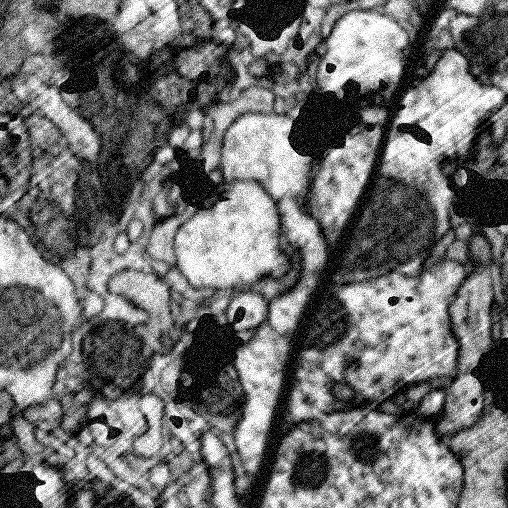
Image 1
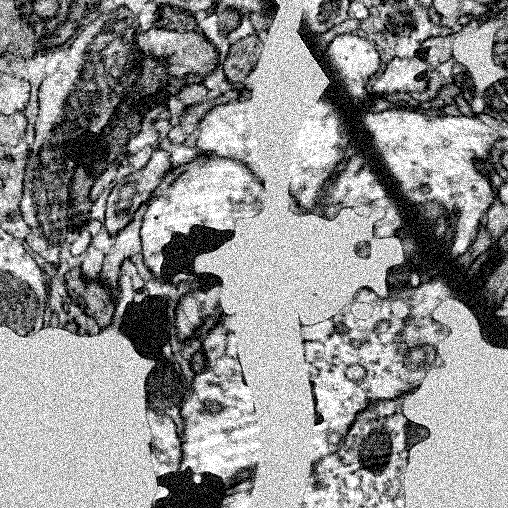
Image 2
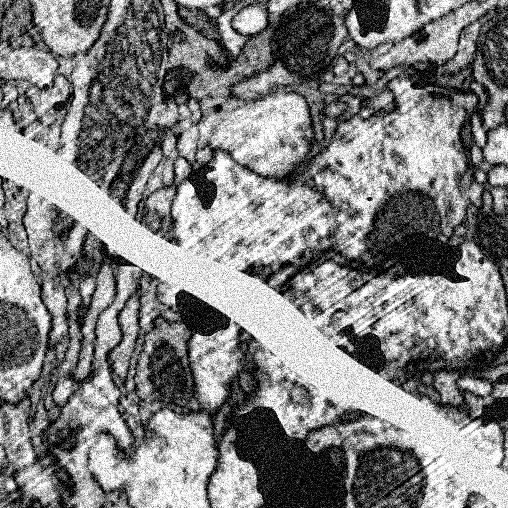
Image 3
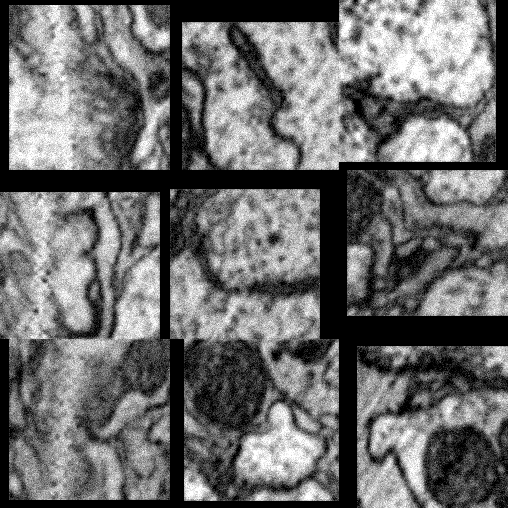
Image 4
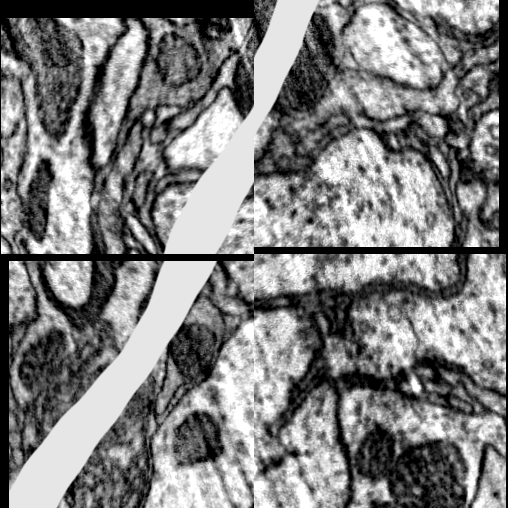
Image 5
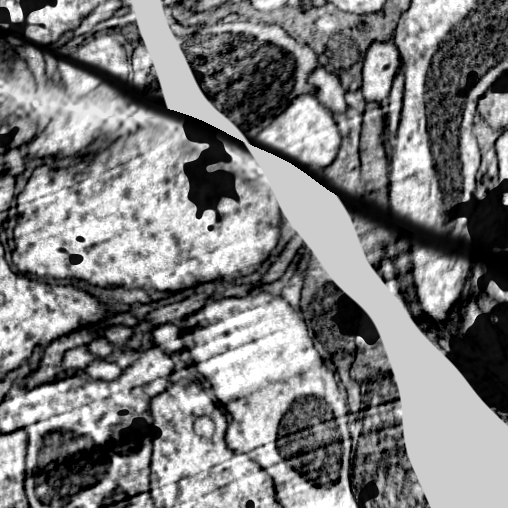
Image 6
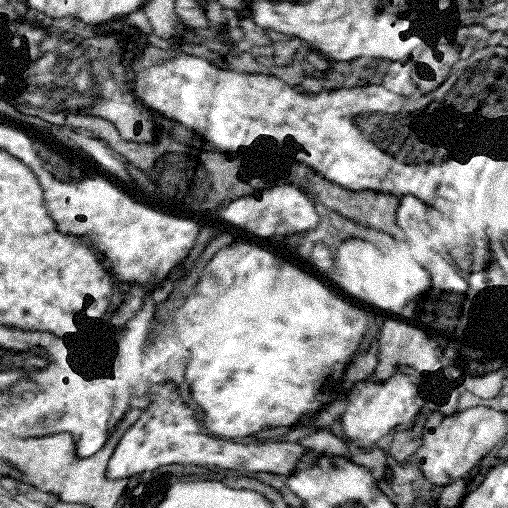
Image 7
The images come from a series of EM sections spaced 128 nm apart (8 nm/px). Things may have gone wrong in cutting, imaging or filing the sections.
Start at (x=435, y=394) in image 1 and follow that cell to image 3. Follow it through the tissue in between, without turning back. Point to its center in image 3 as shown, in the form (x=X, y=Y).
(x=477, y=386)

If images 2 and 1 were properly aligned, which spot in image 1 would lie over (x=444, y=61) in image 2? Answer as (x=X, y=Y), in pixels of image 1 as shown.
(x=445, y=24)

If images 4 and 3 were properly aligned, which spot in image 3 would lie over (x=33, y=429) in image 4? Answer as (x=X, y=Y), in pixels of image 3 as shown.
(x=154, y=100)

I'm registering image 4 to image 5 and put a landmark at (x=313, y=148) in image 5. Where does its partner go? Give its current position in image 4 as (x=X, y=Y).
(x=218, y=474)

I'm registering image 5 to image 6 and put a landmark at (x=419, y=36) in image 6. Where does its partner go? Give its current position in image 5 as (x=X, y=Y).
(x=101, y=36)

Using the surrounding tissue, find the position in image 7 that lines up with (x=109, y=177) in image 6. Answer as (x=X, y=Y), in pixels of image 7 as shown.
(x=336, y=358)

